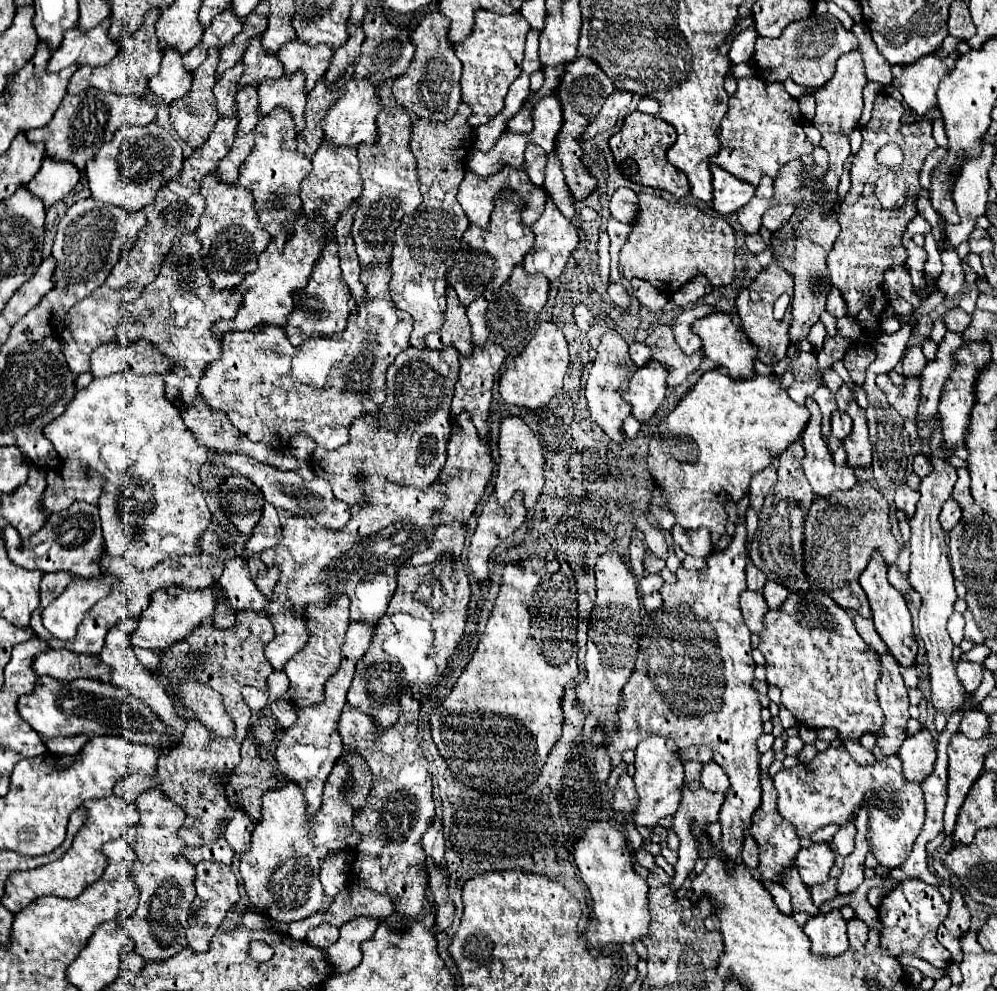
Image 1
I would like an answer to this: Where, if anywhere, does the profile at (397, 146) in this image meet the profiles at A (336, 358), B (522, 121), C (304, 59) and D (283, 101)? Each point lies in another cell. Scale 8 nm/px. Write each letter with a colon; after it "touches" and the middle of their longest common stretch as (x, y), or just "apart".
A: touches (375, 264)
B: apart
C: apart
D: apart

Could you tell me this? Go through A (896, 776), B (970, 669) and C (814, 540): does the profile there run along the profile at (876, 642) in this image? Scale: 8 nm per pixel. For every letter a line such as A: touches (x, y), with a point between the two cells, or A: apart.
A: apart
B: apart
C: touches (862, 615)

